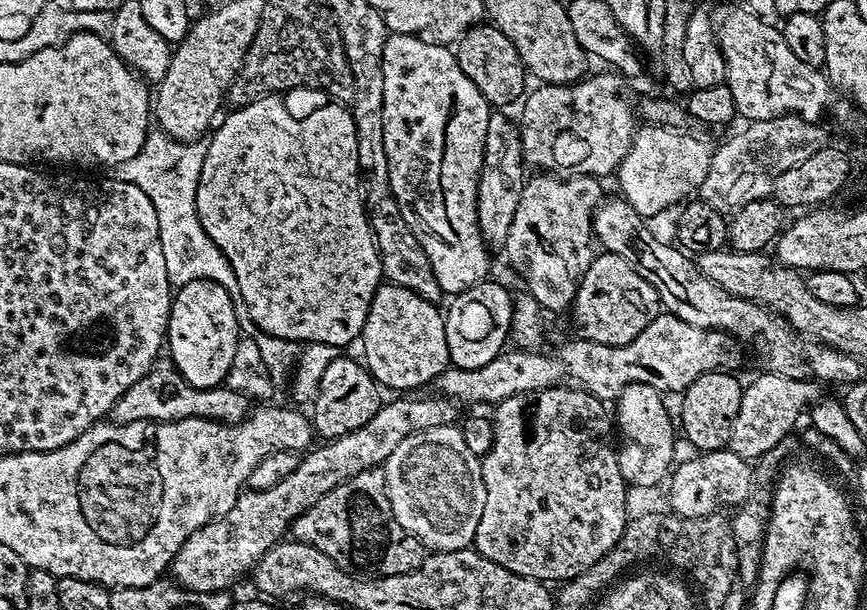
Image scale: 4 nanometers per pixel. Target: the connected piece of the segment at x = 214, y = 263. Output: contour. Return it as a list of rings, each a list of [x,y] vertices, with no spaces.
[[[163,130],[149,131],[142,150],[126,162],[115,165],[115,179],[130,182],[154,202],[162,254],[166,254],[167,280],[174,286],[195,280],[213,280],[225,286],[235,285],[234,270],[222,250],[209,238],[196,209],[198,182],[206,148],[200,142],[175,140]]]

